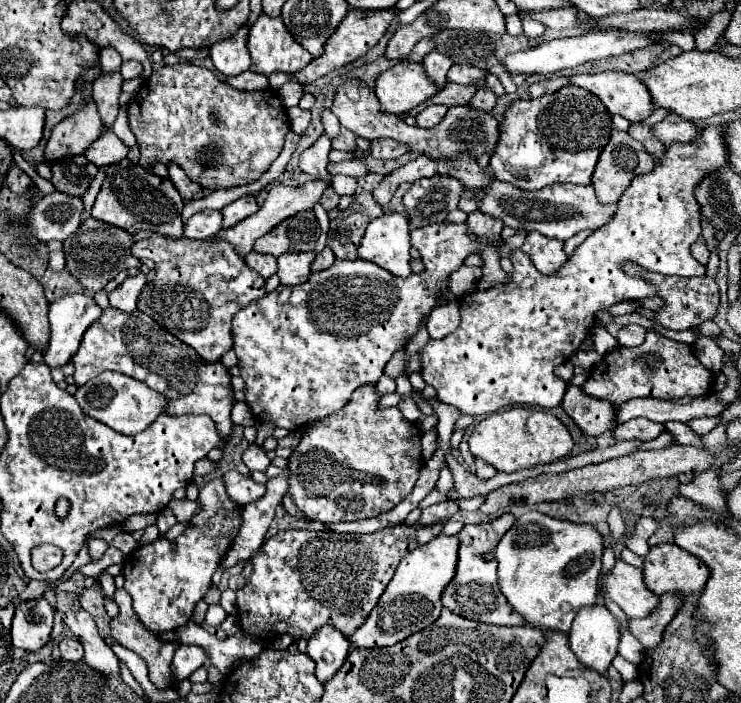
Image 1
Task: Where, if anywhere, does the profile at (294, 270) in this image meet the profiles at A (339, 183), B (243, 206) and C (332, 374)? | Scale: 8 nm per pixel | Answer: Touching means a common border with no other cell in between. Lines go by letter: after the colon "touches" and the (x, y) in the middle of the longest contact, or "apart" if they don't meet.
A: apart
B: apart
C: touches (296, 285)

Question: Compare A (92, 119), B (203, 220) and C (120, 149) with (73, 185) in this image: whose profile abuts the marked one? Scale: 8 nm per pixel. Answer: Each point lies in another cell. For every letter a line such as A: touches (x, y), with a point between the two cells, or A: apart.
A: touches (64, 158)
B: apart
C: touches (90, 161)

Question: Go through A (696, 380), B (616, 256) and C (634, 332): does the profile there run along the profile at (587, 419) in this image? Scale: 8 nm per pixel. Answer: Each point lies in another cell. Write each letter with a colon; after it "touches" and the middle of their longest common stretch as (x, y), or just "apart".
A: touches (596, 397)
B: touches (564, 394)
C: apart

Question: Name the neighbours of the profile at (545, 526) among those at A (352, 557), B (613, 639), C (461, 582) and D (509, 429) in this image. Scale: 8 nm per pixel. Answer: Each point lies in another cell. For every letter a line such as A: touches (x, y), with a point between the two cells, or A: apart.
A: apart
B: touches (578, 612)
C: touches (497, 574)
D: apart

